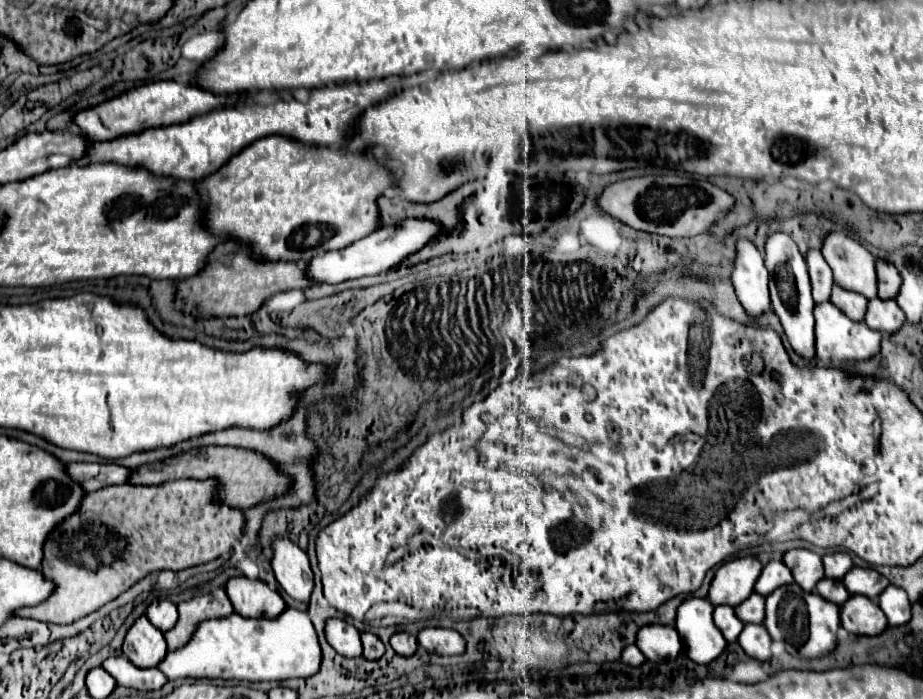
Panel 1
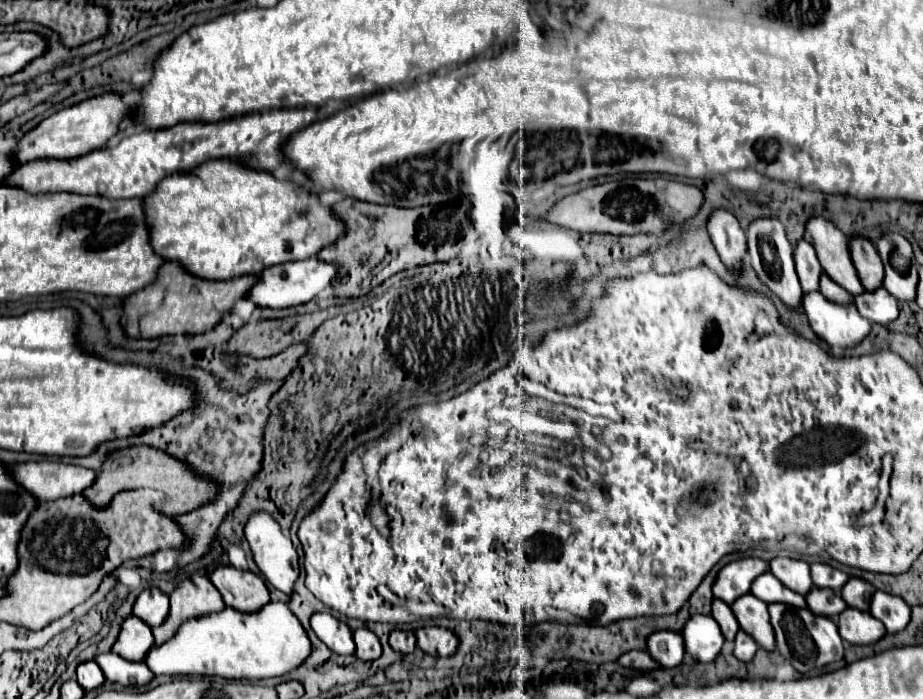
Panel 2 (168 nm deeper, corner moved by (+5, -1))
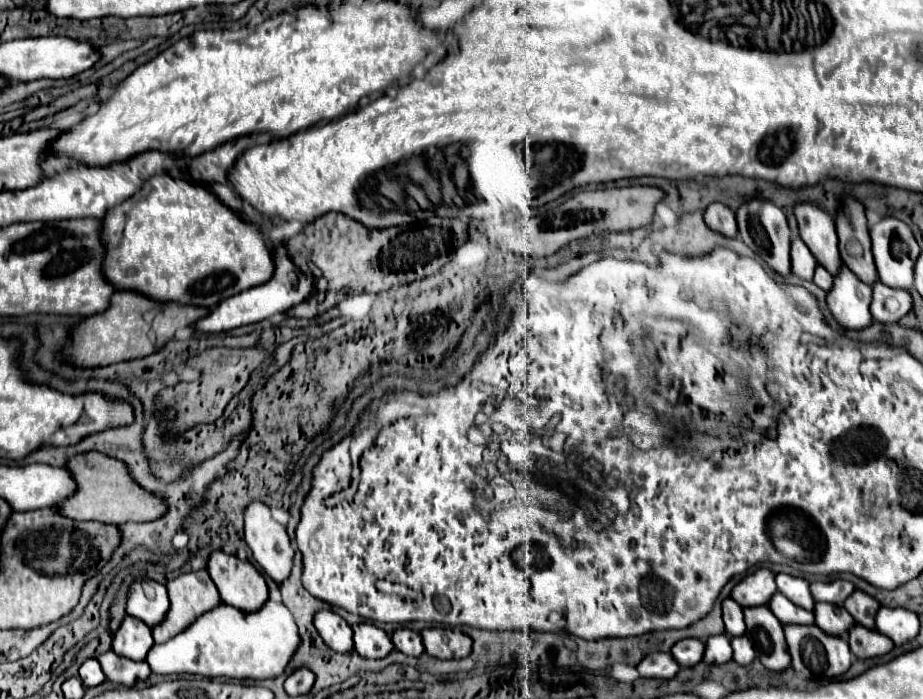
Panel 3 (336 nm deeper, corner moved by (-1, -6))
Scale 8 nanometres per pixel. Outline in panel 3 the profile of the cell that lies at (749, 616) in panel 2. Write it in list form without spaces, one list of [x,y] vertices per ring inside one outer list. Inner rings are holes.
[[[767,606],[745,608],[743,614],[747,624],[745,634],[753,642],[757,658],[763,662],[763,666],[775,672],[789,668],[791,658],[783,636],[783,624],[775,618],[775,614]]]

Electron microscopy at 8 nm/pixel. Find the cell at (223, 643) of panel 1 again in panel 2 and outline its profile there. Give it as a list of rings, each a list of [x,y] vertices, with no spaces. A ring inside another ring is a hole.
[[[269,601],[255,613],[225,607],[219,613],[187,619],[163,645],[155,645],[145,663],[153,675],[217,675],[225,679],[279,677],[311,653],[311,643],[299,619],[281,601]]]

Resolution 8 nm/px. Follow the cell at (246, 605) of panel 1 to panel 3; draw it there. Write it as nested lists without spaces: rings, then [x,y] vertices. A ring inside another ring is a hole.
[[[213,552],[209,558],[209,574],[221,594],[221,600],[237,610],[255,612],[269,598],[269,588],[259,570],[237,556]]]

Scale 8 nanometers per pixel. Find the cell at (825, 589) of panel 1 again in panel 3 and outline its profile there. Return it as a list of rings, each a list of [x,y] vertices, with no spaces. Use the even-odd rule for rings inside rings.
[[[817,602],[813,612],[815,612],[815,624],[827,634],[841,636],[855,624],[853,616],[843,606],[833,606],[829,602]]]

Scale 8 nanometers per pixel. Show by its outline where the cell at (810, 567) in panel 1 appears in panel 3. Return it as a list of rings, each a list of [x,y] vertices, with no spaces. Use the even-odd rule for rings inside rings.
[[[779,572],[777,574],[777,588],[779,588],[781,594],[785,594],[797,606],[801,606],[805,610],[813,610],[815,600],[813,600],[813,596],[809,592],[809,582],[805,578]]]

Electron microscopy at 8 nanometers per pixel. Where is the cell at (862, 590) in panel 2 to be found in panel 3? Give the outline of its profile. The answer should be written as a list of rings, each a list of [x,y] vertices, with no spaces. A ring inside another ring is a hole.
[[[855,590],[845,600],[845,608],[855,618],[857,624],[863,624],[865,628],[875,628],[875,614],[879,610],[879,602],[873,596],[869,596],[863,590]]]

